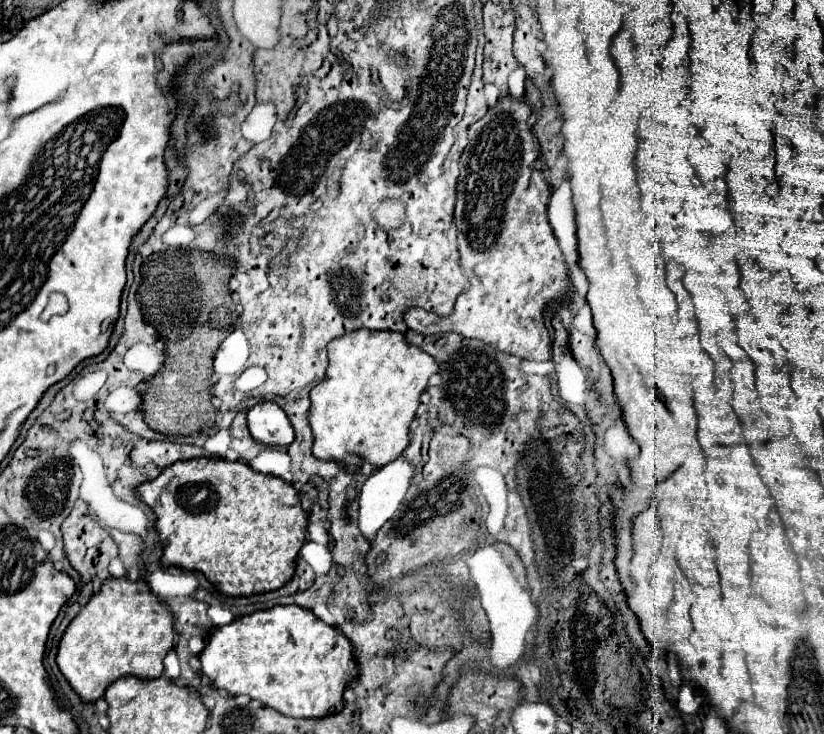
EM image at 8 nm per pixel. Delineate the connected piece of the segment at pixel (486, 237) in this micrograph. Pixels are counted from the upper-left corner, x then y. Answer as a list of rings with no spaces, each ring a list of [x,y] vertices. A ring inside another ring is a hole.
[[[505,96],[501,100],[497,100],[495,106],[491,106],[487,110],[487,114],[483,118],[479,118],[471,128],[469,128],[469,144],[461,154],[459,160],[459,182],[457,182],[457,204],[455,204],[455,226],[457,226],[457,242],[459,242],[459,254],[461,254],[461,264],[467,270],[467,278],[469,278],[469,288],[465,292],[459,294],[455,310],[447,316],[447,318],[439,318],[435,314],[425,312],[423,308],[407,308],[403,314],[403,320],[407,324],[407,328],[411,328],[413,332],[421,332],[421,334],[433,334],[433,332],[459,332],[467,338],[479,338],[495,348],[499,348],[501,352],[525,358],[525,360],[537,360],[537,362],[545,362],[551,360],[551,338],[545,338],[545,324],[543,324],[543,310],[549,302],[553,300],[565,300],[569,296],[571,290],[571,278],[569,278],[569,264],[557,244],[557,238],[553,234],[553,228],[549,224],[547,218],[547,204],[551,200],[551,186],[543,180],[541,176],[541,152],[539,152],[539,142],[531,132],[529,126],[529,118],[531,118],[533,110],[531,104],[527,102],[527,98],[513,98],[513,96]]]

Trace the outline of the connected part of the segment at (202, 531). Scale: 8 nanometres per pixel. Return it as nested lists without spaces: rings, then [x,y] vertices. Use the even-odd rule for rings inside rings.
[[[185,460],[167,466],[155,480],[143,482],[135,488],[135,496],[147,504],[155,516],[159,534],[163,566],[177,566],[183,570],[201,572],[225,596],[253,596],[281,588],[293,578],[295,558],[305,542],[307,512],[301,508],[297,490],[275,478],[251,470],[245,462],[225,460]]]

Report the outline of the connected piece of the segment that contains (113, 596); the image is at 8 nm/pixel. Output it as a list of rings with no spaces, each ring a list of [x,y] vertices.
[[[109,578],[67,626],[55,660],[79,698],[83,702],[97,702],[107,686],[123,676],[159,678],[163,674],[163,658],[173,648],[173,642],[173,614],[161,606],[145,582]]]

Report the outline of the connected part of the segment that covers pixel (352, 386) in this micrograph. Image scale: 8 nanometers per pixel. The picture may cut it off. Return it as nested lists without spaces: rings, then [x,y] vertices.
[[[355,330],[343,338],[333,340],[329,346],[327,376],[311,390],[309,424],[313,430],[313,456],[343,464],[345,468],[363,468],[365,464],[381,468],[403,454],[409,444],[409,424],[415,418],[419,396],[429,378],[439,372],[437,362],[423,350],[409,346],[399,332],[385,330]]]

